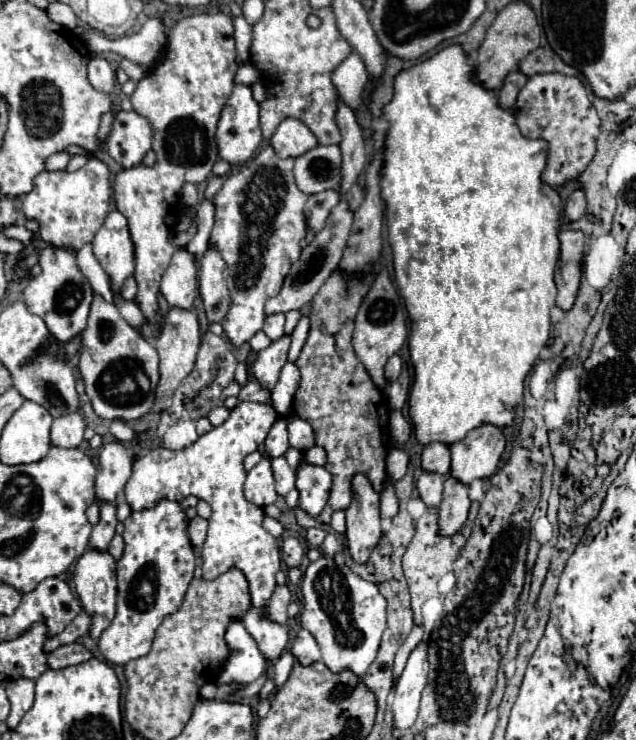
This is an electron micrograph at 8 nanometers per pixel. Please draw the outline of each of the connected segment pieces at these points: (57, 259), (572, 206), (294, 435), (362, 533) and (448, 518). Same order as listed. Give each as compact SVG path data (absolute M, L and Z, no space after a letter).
M46 246L44 250L40 250L40 266L42 274L32 278L24 288L24 304L32 314L40 316L46 322L50 334L54 334L60 342L68 342L86 328L90 304L94 300L92 286L80 272L72 250Z
M574 190L566 202L566 216L570 220L578 220L584 212L586 212L586 196L584 196L584 190Z
M298 416L290 418L288 432L290 432L290 446L294 446L298 450L308 450L310 446L314 446L314 432L306 420L302 420Z
M362 472L352 478L352 490L352 502L346 508L346 546L352 558L362 564L382 538L380 494Z
M452 476L446 478L442 504L438 508L442 534L456 534L464 526L466 516L468 516L468 508L470 508L468 492L470 492L468 484L462 484Z

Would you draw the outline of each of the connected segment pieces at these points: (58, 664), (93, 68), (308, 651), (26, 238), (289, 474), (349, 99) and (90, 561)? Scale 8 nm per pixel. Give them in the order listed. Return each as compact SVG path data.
M74 642L74 644L66 644L66 646L60 646L54 652L50 652L48 654L48 666L54 668L54 670L60 670L60 668L66 668L66 666L82 664L90 658L92 658L92 654L82 644Z
M94 56L88 66L88 80L98 92L110 94L116 84L116 70L102 56Z
M308 630L298 632L298 636L292 644L292 654L302 666L310 666L314 662L320 662L320 648Z
M10 226L10 228L4 228L4 234L6 234L8 238L20 240L20 242L24 242L24 244L32 242L32 238L34 238L34 234L32 234L26 226Z
M284 456L272 458L272 470L276 478L276 492L280 496L286 496L294 488L294 470L288 466Z
M352 52L334 72L332 72L332 84L336 86L340 98L350 106L350 108L360 108L362 106L362 94L368 84L368 72L362 62L362 58Z
M88 548L78 560L76 560L76 568L74 568L74 584L76 584L76 592L80 596L82 608L92 616L92 628L90 628L90 636L94 640L98 640L98 634L102 634L102 630L112 622L114 614L116 614L116 560L110 552L102 552L96 548Z

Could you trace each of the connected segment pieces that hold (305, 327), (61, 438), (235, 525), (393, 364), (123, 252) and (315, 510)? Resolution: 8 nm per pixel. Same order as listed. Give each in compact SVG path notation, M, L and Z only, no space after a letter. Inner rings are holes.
M302 312L302 318L300 318L298 326L294 328L294 332L292 332L292 346L290 346L290 354L288 354L288 358L290 358L292 362L298 358L298 354L300 354L300 350L302 350L306 338L308 338L308 330L310 330L308 318L306 318L306 314Z
M78 412L60 416L52 422L50 442L58 448L78 448L84 440L84 420Z
M238 402L230 410L230 418L224 424L214 426L210 432L202 434L188 448L182 448L178 452L168 448L154 448L146 456L136 458L132 476L126 484L126 502L132 506L132 510L150 508L162 498L180 502L190 494L210 504L212 516L208 536L202 546L204 578L214 580L228 568L238 568L244 572L250 584L252 608L242 618L242 624L254 636L258 648L268 660L278 658L288 644L286 626L274 624L262 616L262 606L268 602L276 586L274 576L280 570L280 544L262 528L264 510L260 506L254 506L252 502L246 502L242 486L246 480L244 458L250 452L258 450L258 446L266 440L276 418L278 414L272 406Z
M394 354L388 364L386 364L386 380L388 382L396 382L398 376L400 376L400 368L402 368L402 360L398 354Z
M108 212L102 228L94 236L94 256L110 276L110 286L118 294L122 282L134 272L134 242L128 220L122 212Z
M302 462L296 468L296 488L300 492L300 508L318 516L328 502L330 472L324 466L312 466Z

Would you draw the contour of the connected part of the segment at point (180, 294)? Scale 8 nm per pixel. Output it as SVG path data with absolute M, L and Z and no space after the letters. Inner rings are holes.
M180 246L170 260L160 284L160 292L166 296L170 306L192 308L196 294L196 262L194 256Z

